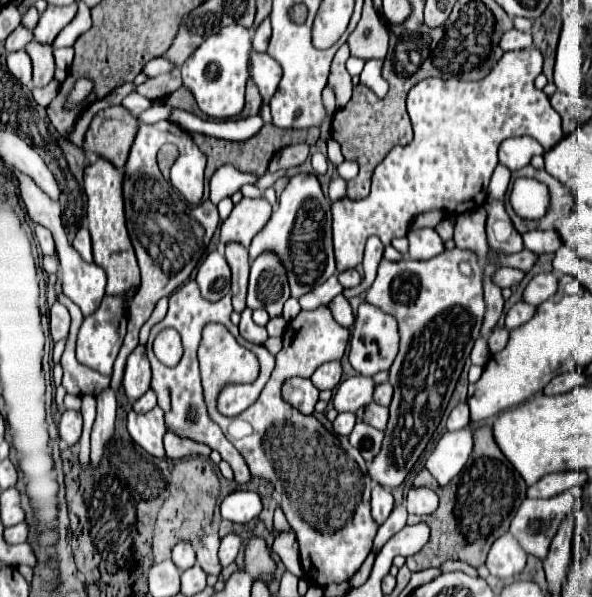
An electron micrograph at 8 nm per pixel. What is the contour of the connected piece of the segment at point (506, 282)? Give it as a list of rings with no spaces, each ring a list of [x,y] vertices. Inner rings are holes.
[[[501,267],[501,269],[497,269],[497,273],[495,273],[495,277],[491,277],[491,281],[495,281],[495,285],[499,285],[501,289],[503,287],[513,287],[513,285],[517,285],[521,279],[523,279],[523,271],[519,271],[519,269],[509,269],[509,267]]]

